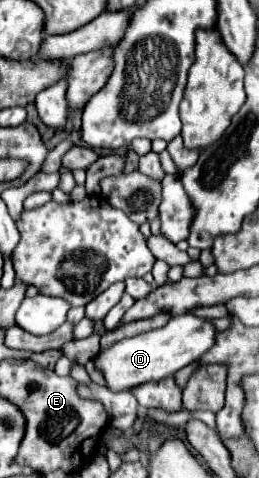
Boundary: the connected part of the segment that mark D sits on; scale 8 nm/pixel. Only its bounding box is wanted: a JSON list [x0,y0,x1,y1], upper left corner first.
[93,313,217,391]

